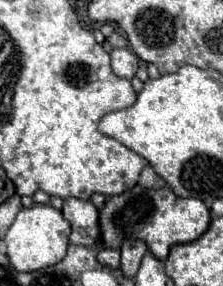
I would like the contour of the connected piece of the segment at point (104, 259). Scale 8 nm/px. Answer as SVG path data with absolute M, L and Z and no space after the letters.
M101 248L97 252L97 260L103 264L103 266L109 266L109 268L119 268L121 264L121 254L117 248Z

